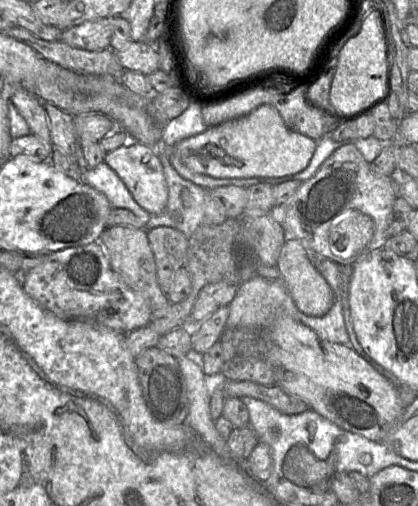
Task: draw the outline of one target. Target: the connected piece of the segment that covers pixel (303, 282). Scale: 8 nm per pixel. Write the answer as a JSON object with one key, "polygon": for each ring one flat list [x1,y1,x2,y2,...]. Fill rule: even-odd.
{"polygon":[[288,238,281,248,276,267,280,272,280,279,299,311,314,317,321,317,328,313,334,304,333,290,316,268,311,252,303,243]]}

